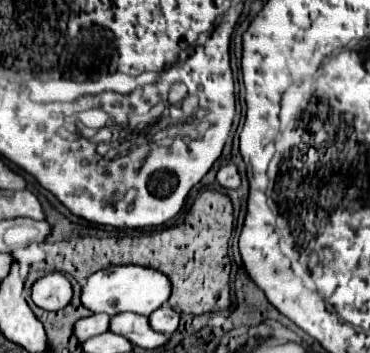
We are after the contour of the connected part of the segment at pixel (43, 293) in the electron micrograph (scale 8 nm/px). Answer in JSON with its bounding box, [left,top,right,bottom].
[31,273,71,311]

